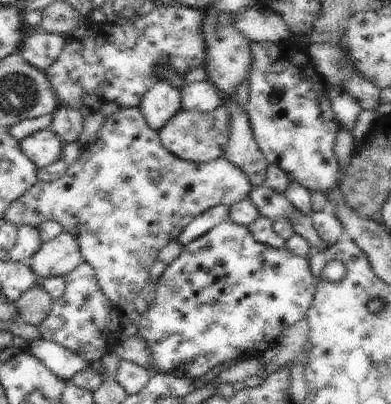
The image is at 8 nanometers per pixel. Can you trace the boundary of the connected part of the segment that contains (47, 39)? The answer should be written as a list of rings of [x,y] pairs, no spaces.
[[[39,28],[29,31],[20,47],[26,62],[46,71],[59,57],[67,39],[60,34],[49,34]]]

